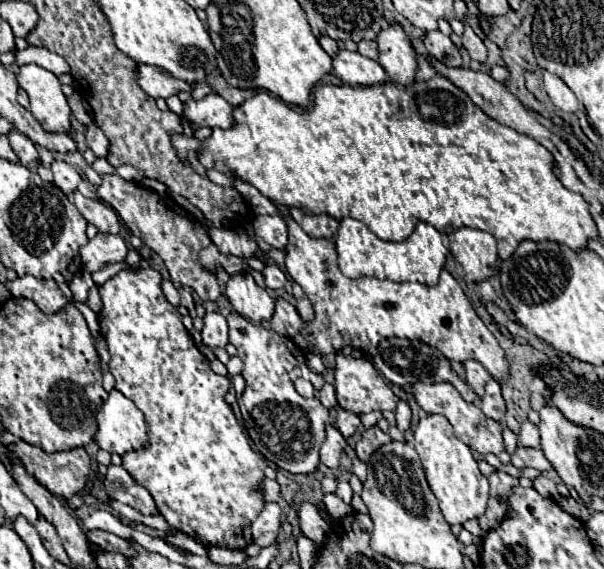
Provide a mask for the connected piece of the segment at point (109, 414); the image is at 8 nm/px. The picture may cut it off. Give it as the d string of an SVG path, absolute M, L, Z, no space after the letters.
M112 390L108 400L102 404L100 412L98 412L98 432L96 432L96 442L102 450L106 452L116 452L120 456L124 456L126 452L132 450L140 450L148 446L148 424L144 420L144 414L134 406L132 400L128 400L124 394L120 394L118 390Z

